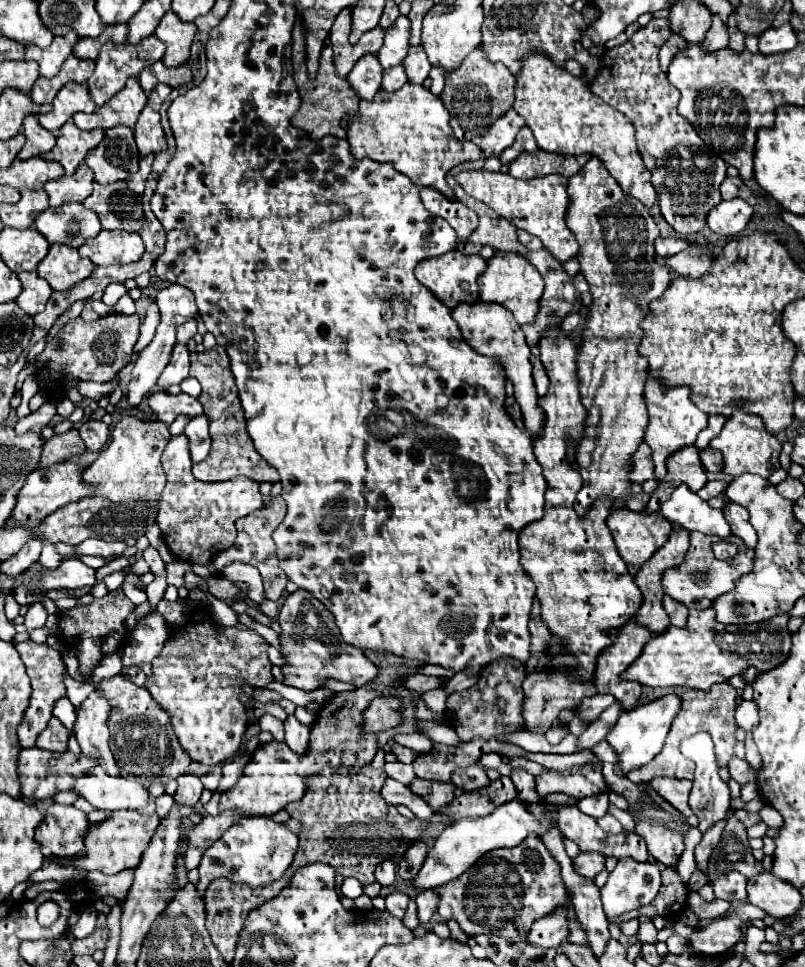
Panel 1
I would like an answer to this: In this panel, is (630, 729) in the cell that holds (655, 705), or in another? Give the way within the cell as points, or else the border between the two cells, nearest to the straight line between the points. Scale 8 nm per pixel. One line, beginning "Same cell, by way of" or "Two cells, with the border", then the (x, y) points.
Same cell, by way of (643, 717)

